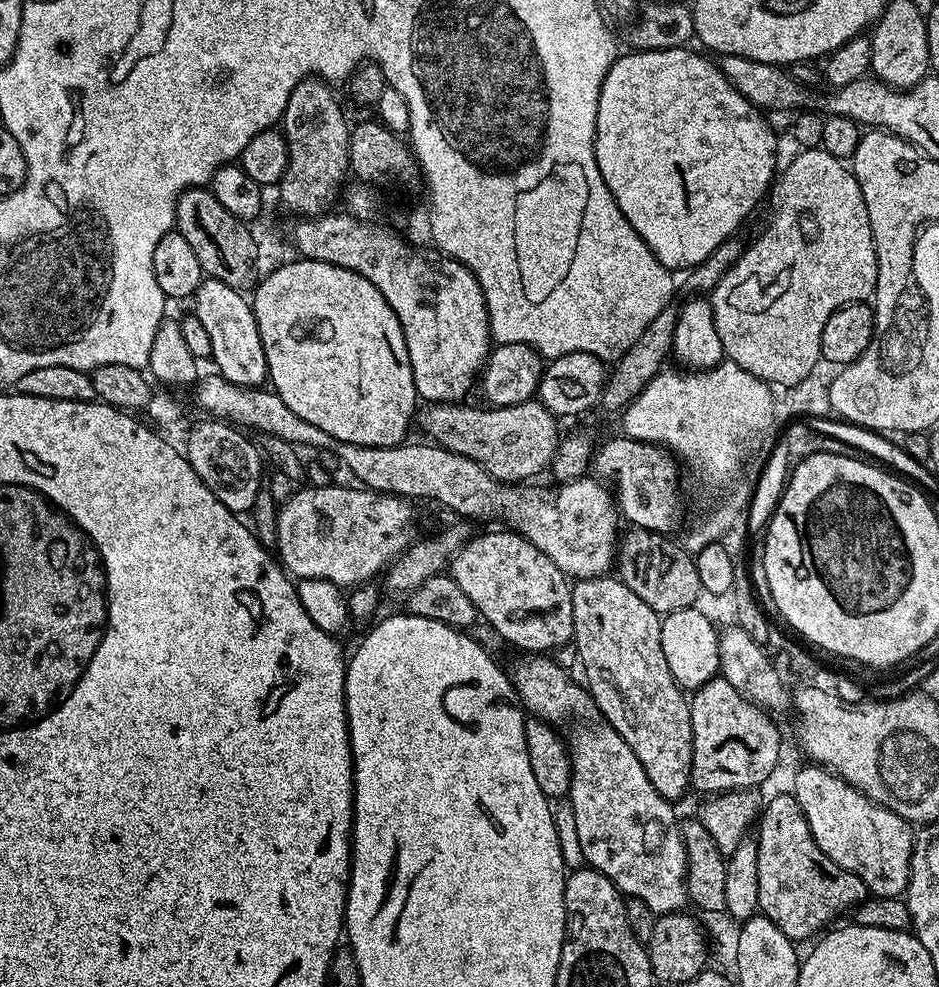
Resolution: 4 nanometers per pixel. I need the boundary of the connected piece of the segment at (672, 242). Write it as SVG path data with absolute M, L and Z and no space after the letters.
M677 47L668 49L654 49L652 51L632 50L629 56L624 54L617 55L616 60L610 66L610 70L606 74L606 78L602 82L602 94L598 98L598 118L596 119L596 161L598 162L598 170L602 174L602 178L606 182L606 186L610 190L610 194L614 198L614 202L618 206L618 210L622 210L622 214L626 218L626 222L630 222L630 226L634 226L634 230L638 230L638 234L642 238L642 242L646 242L646 246L650 246L650 250L654 254L654 258L658 258L658 262L662 262L662 266L666 266L669 270L687 270L698 266L706 258L710 258L710 254L714 250L718 250L718 246L722 246L724 240L729 240L731 236L737 235L741 230L740 223L751 214L756 208L756 203L763 196L769 195L770 189L774 183L774 177L778 172L778 164L776 168L776 136L772 133L772 128L767 124L765 113L761 109L755 108L746 98L742 98L742 94L738 94L738 90L734 90L734 86L730 86L730 82L726 78L726 74L722 74L719 63L707 60L707 55L699 56L696 52L691 52L691 47Z

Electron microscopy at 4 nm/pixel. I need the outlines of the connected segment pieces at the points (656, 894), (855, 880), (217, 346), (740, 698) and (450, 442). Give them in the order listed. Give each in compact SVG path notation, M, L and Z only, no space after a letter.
M524 654L513 668L510 679L516 689L516 698L525 713L535 719L545 720L553 726L561 726L568 720L566 743L568 755L572 757L572 781L568 787L567 803L574 810L574 823L578 830L578 846L582 846L584 864L597 868L625 897L642 898L650 910L658 914L682 912L689 907L688 899L688 858L686 846L680 833L680 820L674 809L673 801L662 798L654 790L654 782L642 770L638 754L626 746L626 742L606 723L587 687L579 679L571 680L568 672L560 664L555 664L548 654Z
M791 791L763 805L758 817L759 826L760 829L754 832L754 839L758 846L760 912L768 916L770 922L774 922L774 926L778 926L778 930L782 930L782 934L792 941L811 941L833 923L831 920L835 916L842 915L844 911L845 915L866 899L862 878L822 854L818 842L814 842L810 834L802 806L798 806Z
M211 278L201 280L194 297L194 314L206 334L210 334L212 354L211 363L216 363L215 371L226 377L234 386L258 388L268 380L268 363L262 346L262 338L258 334L258 322L252 313L252 305L245 293L226 286L226 282L218 282Z
M714 678L690 696L692 709L691 787L705 794L759 789L780 760L780 728L763 708L747 700L730 682Z
M533 398L509 408L489 407L488 412L465 406L462 402L425 403L418 412L418 428L420 424L429 441L438 442L440 447L478 462L478 466L496 480L528 482L531 476L551 469L562 433L556 429L557 417L546 410L539 399Z

